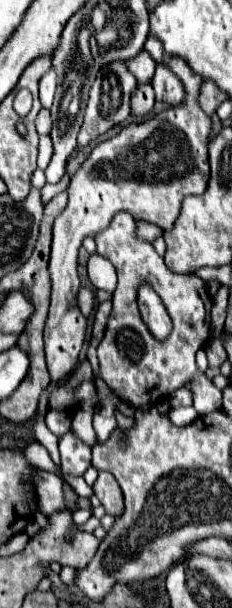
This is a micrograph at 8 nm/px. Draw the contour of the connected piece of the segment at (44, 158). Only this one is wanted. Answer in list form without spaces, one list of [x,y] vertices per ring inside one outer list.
[[[40,136],[39,138],[39,152],[37,155],[38,168],[45,170],[51,160],[53,153],[52,143],[49,136]]]

